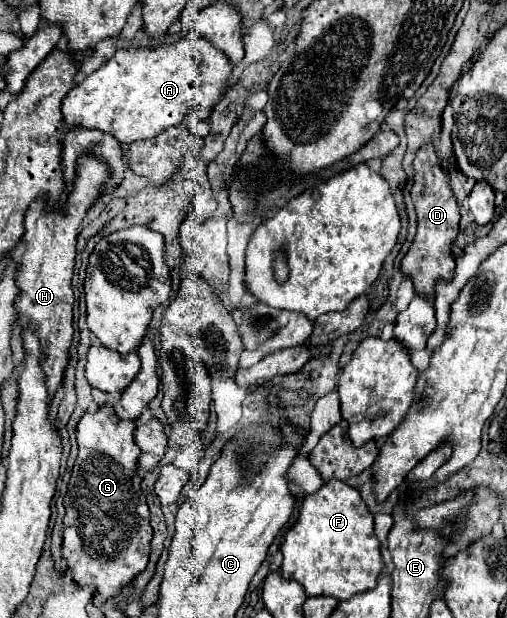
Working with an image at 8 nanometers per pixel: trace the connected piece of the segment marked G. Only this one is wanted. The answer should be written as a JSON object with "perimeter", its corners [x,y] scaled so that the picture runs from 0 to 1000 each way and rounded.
{"perimeter":[[[286,542],[278,552],[270,574],[278,581],[278,600],[258,617],[254,626],[243,629],[235,649],[227,652],[227,668],[239,675],[227,675],[223,655],[211,652],[195,659],[187,668],[168,668],[152,688],[152,717],[156,717],[156,736],[148,743],[144,769],[136,778],[136,794],[128,801],[128,824],[132,833],[124,840],[124,901],[132,905],[136,921],[144,924],[144,937],[156,947],[183,947],[187,956],[203,969],[227,966],[250,943],[262,940],[270,927],[278,927],[290,917],[294,895],[298,895],[298,850],[294,850],[294,824],[286,801],[278,794],[278,772],[270,765],[270,746],[274,746],[274,723],[266,720],[262,697],[270,691],[270,675],[278,672],[278,662],[310,639],[314,626],[314,607],[310,607],[310,574],[306,574],[306,555],[298,542]]]}

